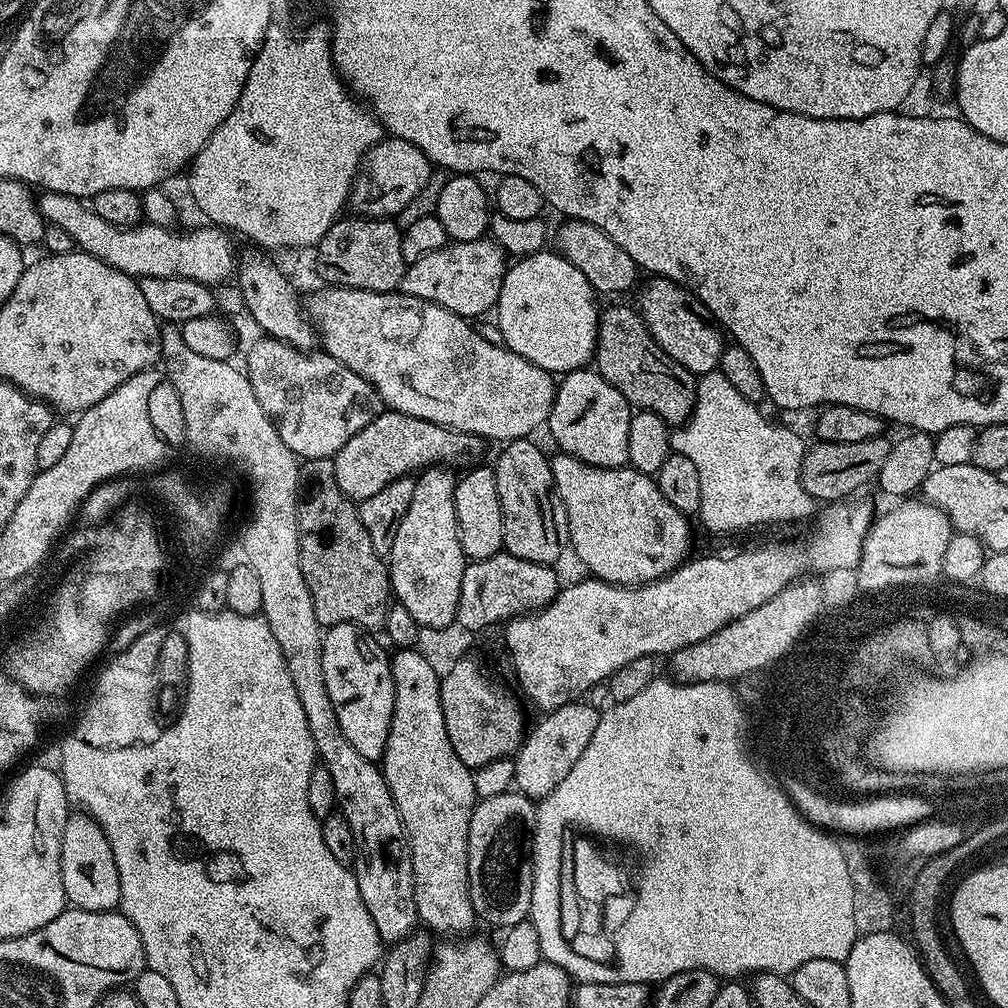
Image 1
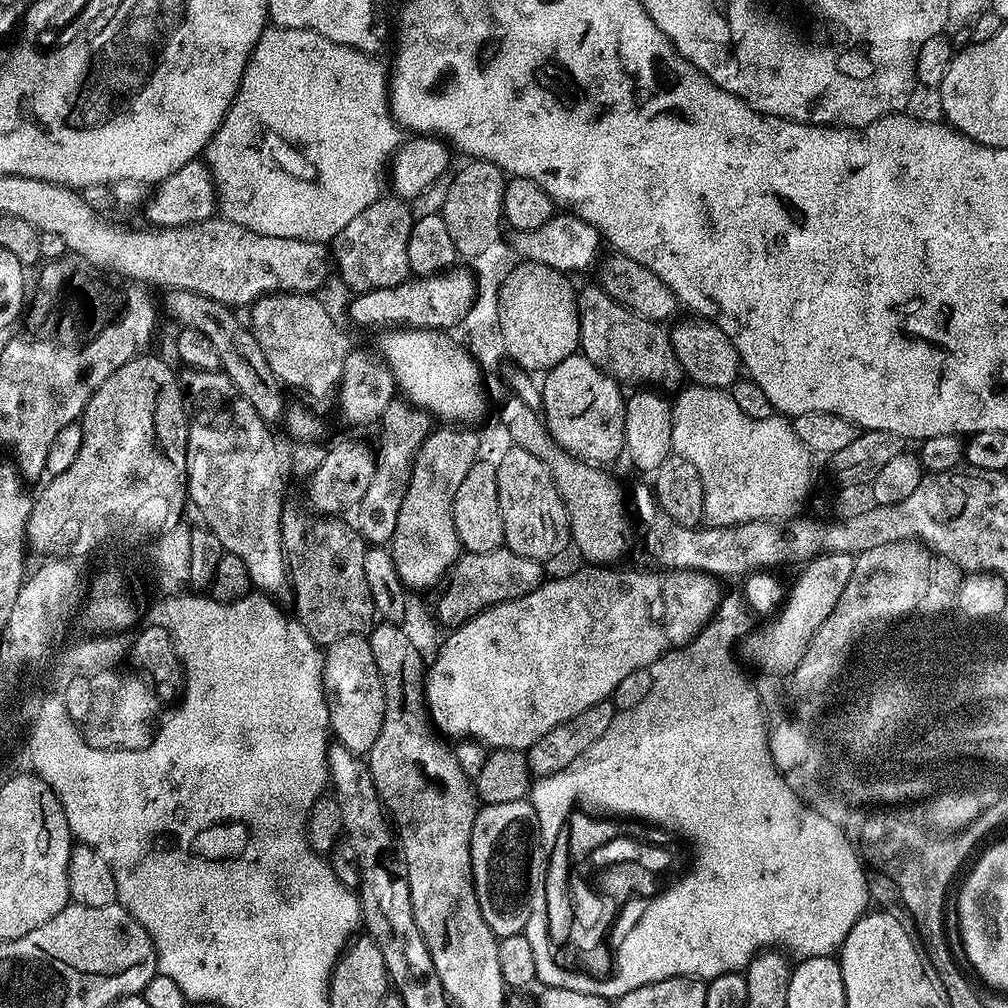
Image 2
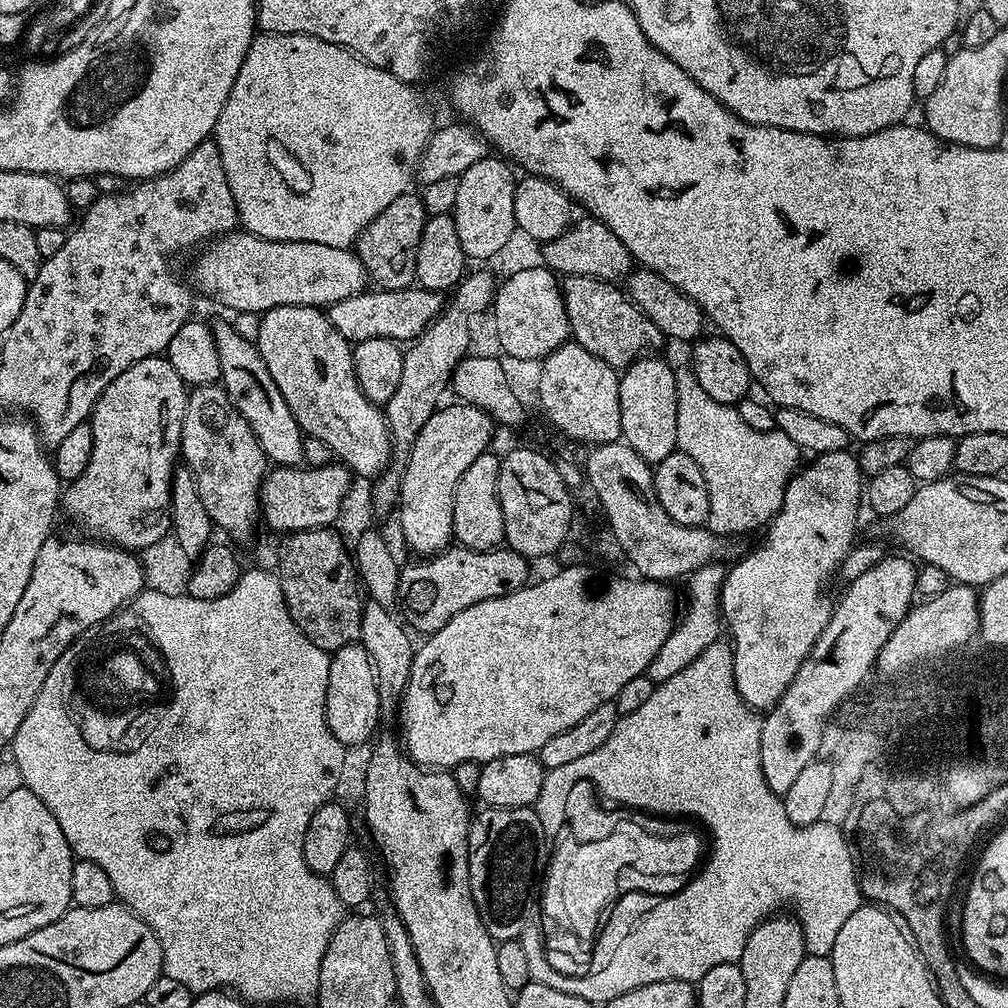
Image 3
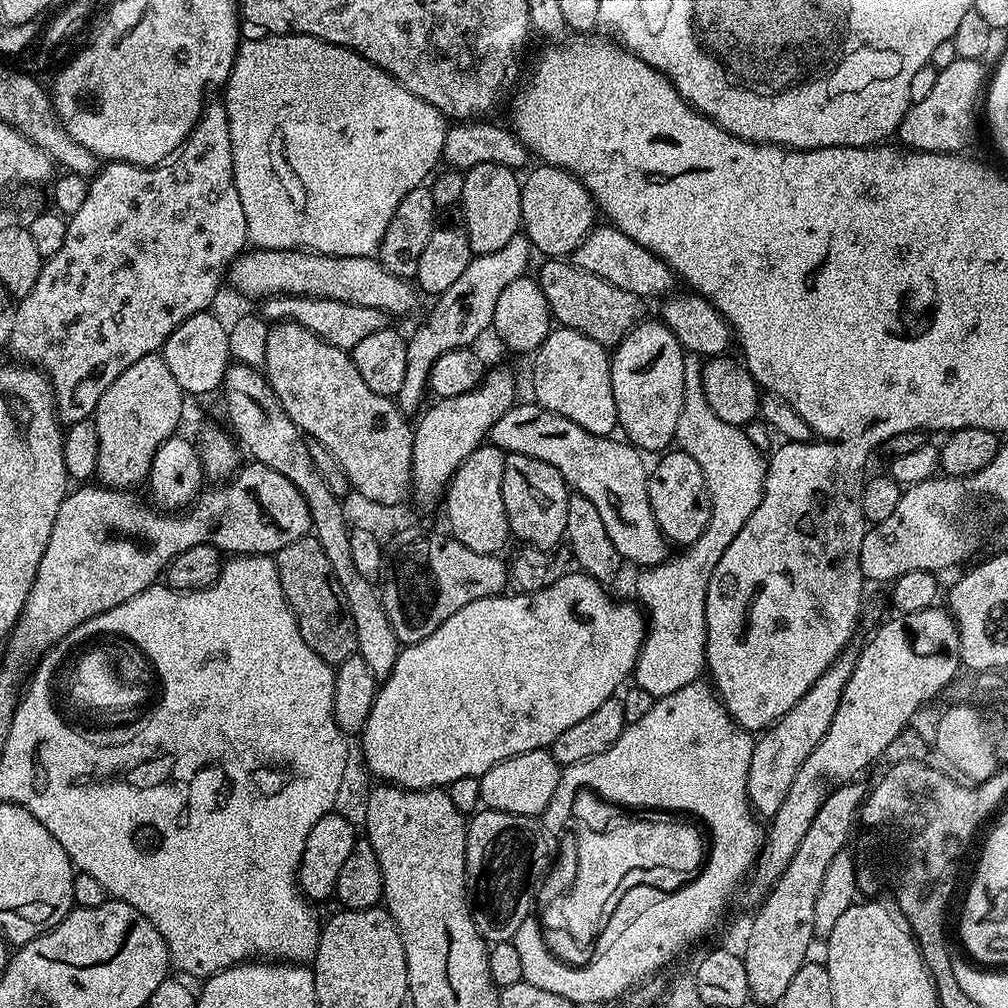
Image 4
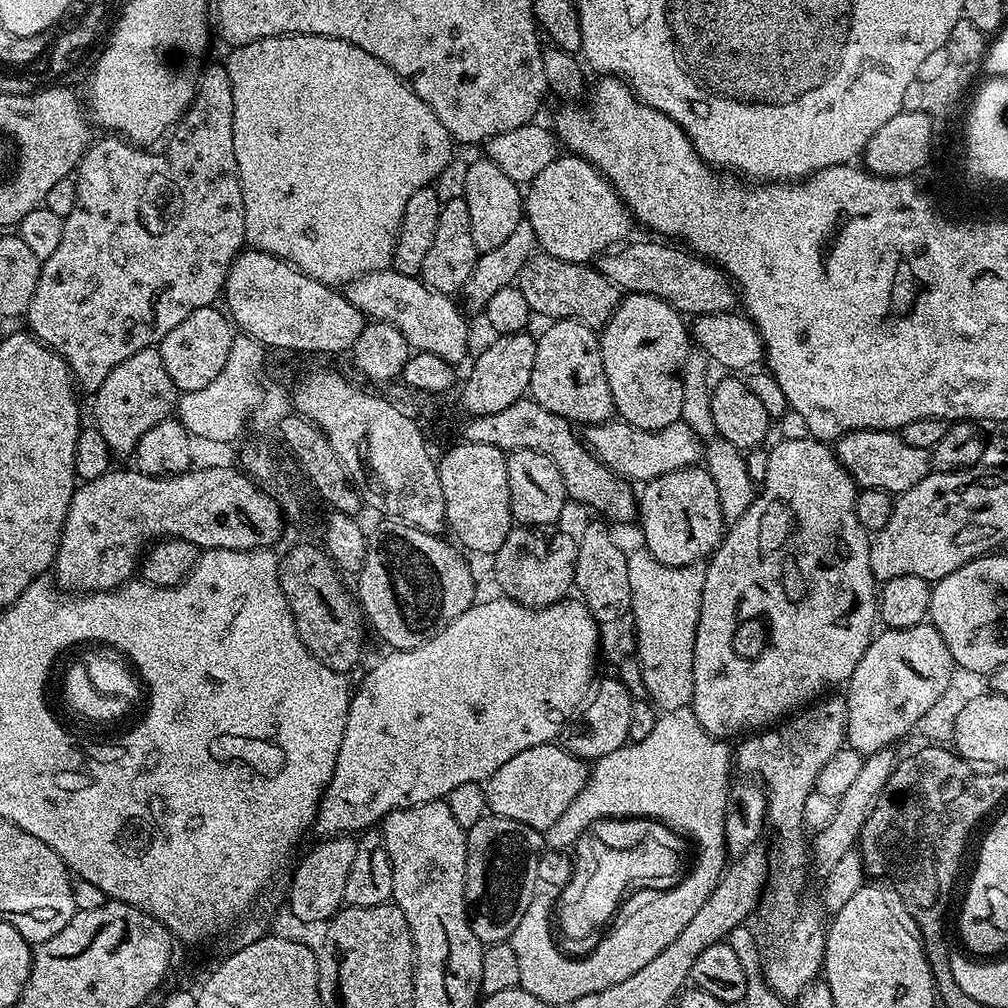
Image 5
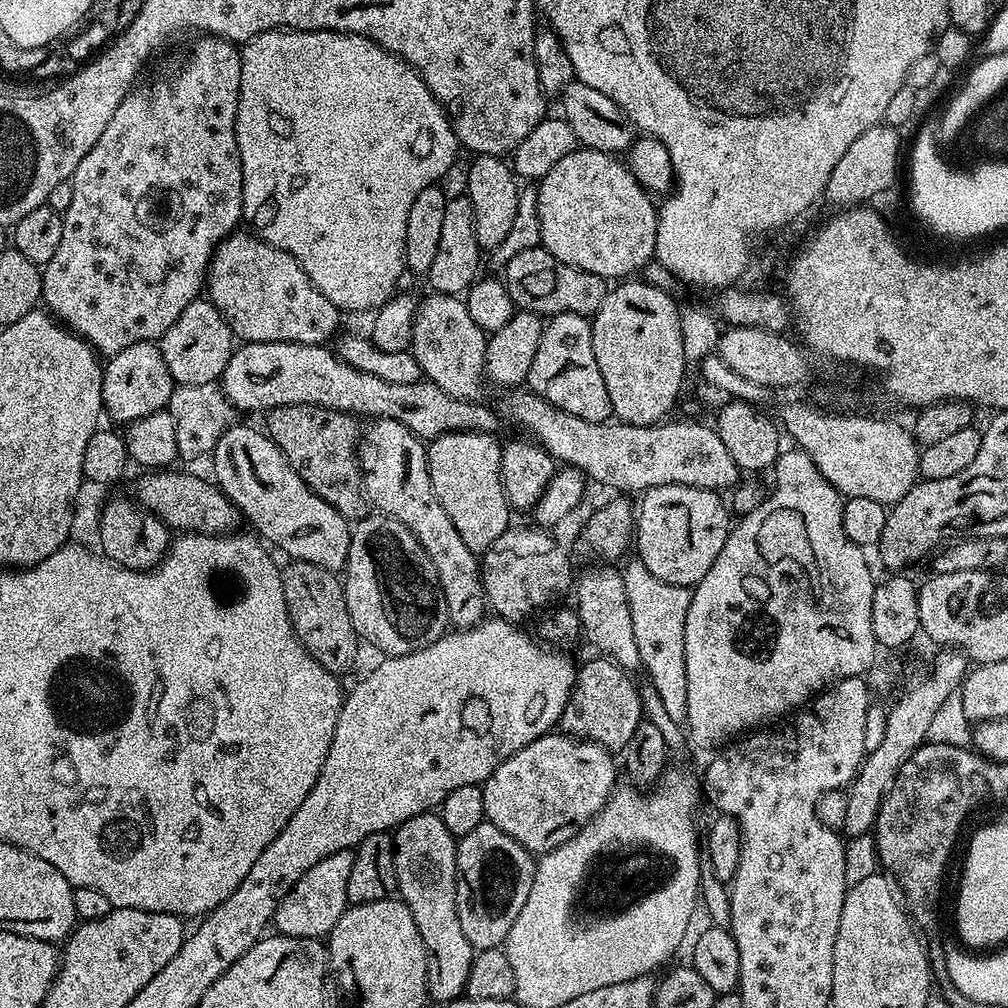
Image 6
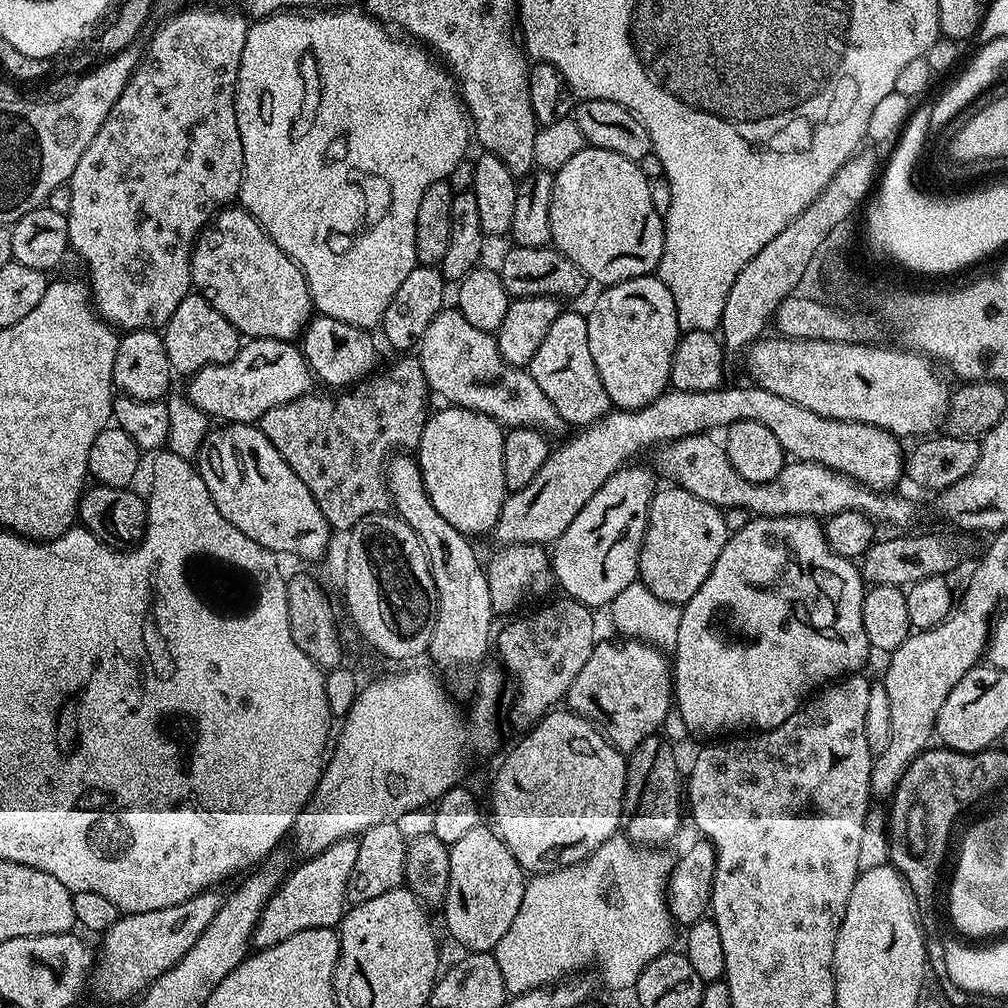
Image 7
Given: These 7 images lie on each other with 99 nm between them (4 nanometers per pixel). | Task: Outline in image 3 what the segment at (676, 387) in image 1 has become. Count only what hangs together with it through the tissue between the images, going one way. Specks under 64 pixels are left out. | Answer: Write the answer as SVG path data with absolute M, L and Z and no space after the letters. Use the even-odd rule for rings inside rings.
M566 276L560 285L560 293L566 306L566 318L571 339L582 345L594 358L602 358L602 362L609 364L611 368L623 370L632 365L633 360L649 350L656 350L660 343L665 343L665 336L660 333L658 326L634 306L634 302L628 299L628 293L623 287L617 286L610 280L599 280L593 276Z

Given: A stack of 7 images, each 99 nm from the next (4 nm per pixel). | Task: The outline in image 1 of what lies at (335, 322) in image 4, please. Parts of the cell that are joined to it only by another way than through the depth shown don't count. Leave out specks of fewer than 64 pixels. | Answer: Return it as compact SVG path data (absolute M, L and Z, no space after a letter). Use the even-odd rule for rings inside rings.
M481 238L470 242L449 242L444 247L434 250L434 254L426 254L426 258L418 258L418 262L407 265L399 291L426 302L436 303L458 316L473 318L472 316L480 316L483 312L491 313L495 309L496 299L502 290L504 274L509 267L505 252L491 238Z

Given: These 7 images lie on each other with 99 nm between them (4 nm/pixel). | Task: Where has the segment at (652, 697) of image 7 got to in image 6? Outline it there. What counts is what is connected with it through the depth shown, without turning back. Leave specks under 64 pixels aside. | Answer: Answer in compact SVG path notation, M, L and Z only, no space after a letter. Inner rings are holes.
M609 658L588 660L579 665L576 685L560 716L559 731L578 740L590 740L600 744L613 754L623 753L630 742L634 730L638 730L640 721L645 719L640 701L640 688L625 672Z

